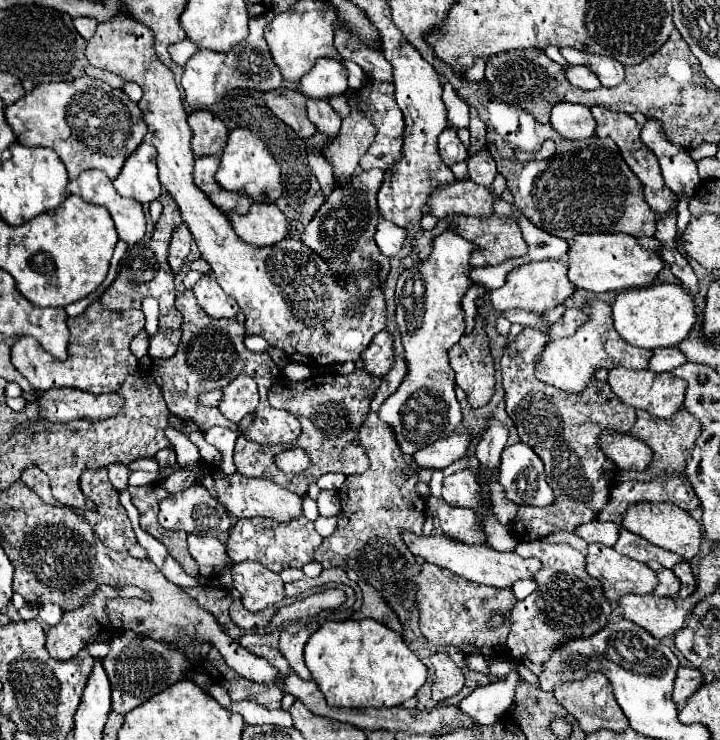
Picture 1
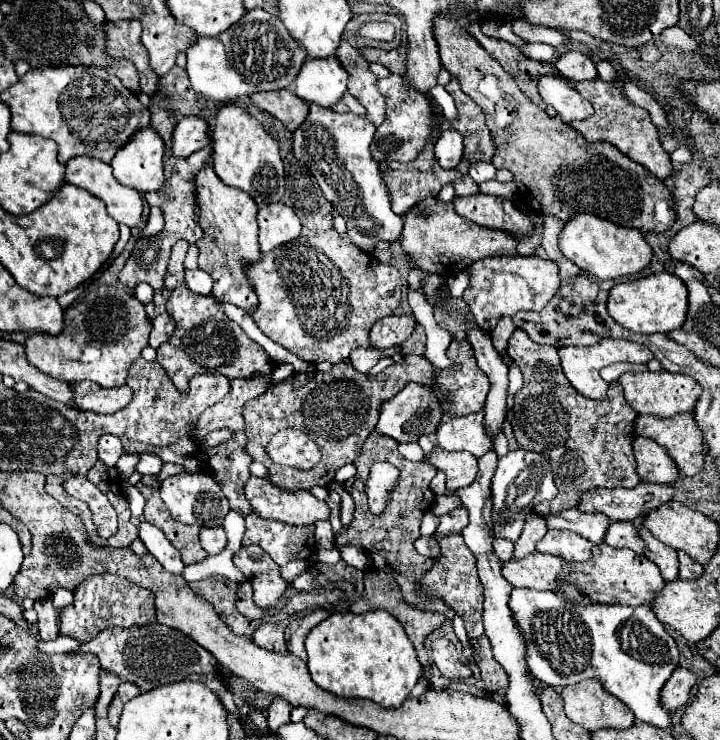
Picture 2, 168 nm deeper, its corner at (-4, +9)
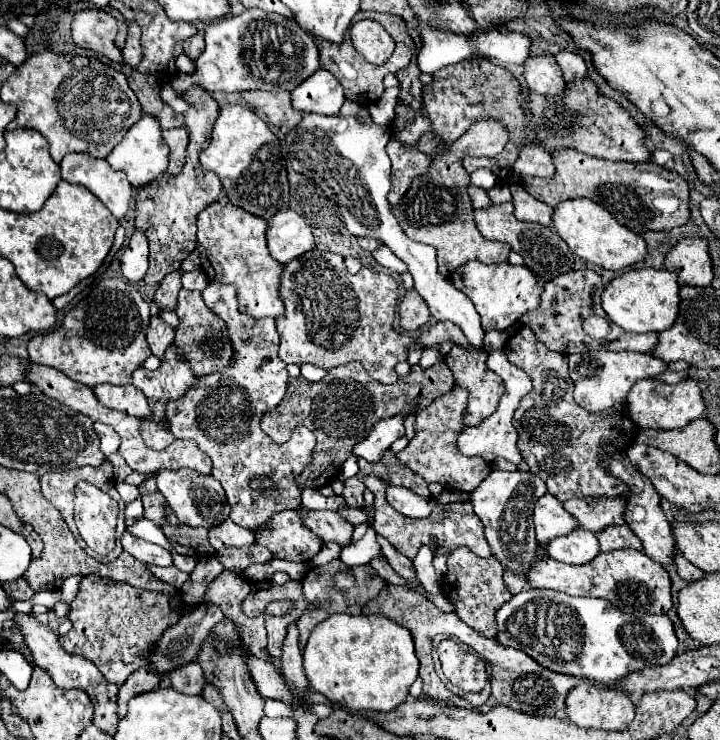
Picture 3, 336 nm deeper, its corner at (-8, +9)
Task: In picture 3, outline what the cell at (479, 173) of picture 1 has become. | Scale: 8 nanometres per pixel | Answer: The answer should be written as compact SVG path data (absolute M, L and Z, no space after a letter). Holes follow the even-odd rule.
M478 169L478 171L472 173L472 185L480 187L480 189L490 189L490 187L496 185L496 181L498 181L496 175L488 169Z

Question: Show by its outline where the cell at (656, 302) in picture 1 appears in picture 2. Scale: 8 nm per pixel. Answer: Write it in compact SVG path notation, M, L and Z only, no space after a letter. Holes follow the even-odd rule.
M650 273L638 279L630 279L624 283L618 283L610 289L610 297L606 303L608 315L622 325L624 329L630 329L634 333L670 333L674 329L680 329L686 311L688 311L688 291L686 285L674 275L674 273Z

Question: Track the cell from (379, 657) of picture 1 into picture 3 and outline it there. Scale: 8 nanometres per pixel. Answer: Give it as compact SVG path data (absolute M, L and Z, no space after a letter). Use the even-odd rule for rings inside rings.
M336 613L322 621L310 635L304 649L304 671L312 689L326 695L330 701L348 705L350 709L392 711L408 697L410 685L418 677L418 657L414 653L414 641L408 629L394 623L384 615L344 615Z

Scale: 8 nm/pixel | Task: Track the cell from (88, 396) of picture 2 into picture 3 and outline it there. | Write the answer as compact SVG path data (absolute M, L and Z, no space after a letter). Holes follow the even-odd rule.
M132 383L128 385L96 385L92 387L96 399L116 411L128 413L132 417L148 417L148 413L152 413L148 409L148 401L144 397L144 393L134 387Z

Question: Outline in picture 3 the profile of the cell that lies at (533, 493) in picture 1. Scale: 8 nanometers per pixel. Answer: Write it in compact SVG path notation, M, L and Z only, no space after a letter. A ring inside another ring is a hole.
M494 469L480 487L470 495L470 501L474 505L476 515L482 519L486 529L486 541L492 547L492 553L500 557L502 565L506 565L512 571L524 571L528 573L530 565L534 565L536 557L536 537L534 537L534 525L532 525L532 511L536 501L548 493L546 483L536 477L532 471L500 471Z

